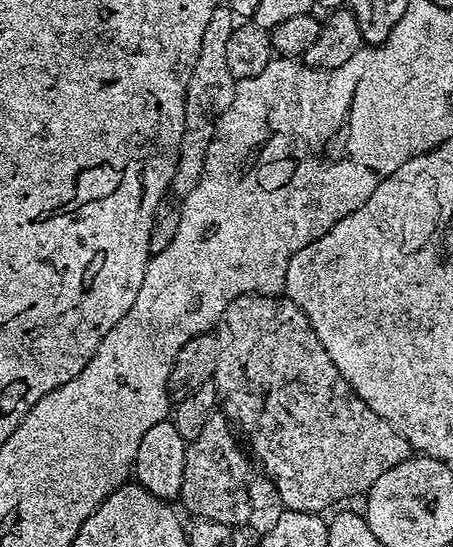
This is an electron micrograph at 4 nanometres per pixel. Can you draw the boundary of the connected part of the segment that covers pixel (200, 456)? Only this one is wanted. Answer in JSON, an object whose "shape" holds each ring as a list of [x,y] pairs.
{"shape":[[[214,414],[203,422],[203,430],[199,430],[199,434],[186,443],[179,504],[190,512],[190,517],[230,526],[245,526],[249,522],[250,457],[241,453],[232,431],[234,429],[224,415]]]}

